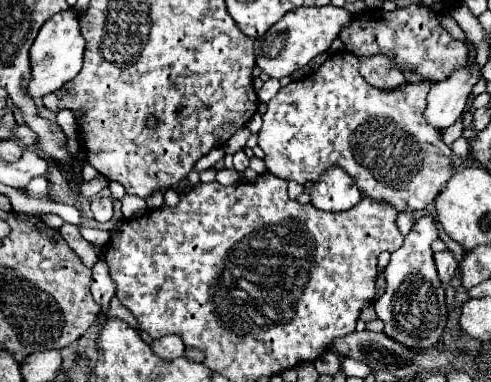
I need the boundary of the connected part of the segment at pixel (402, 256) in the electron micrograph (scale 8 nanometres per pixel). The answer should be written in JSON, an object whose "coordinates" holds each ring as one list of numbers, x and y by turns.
{"coordinates":[[419,216,411,232,405,236,403,246,391,254,391,262,385,268,387,288,383,296,375,302,375,312,385,322,385,334,413,350,425,350,429,346,435,346,447,322,443,284,437,276,431,252,431,242,435,242,437,238,439,230,435,216]]}

